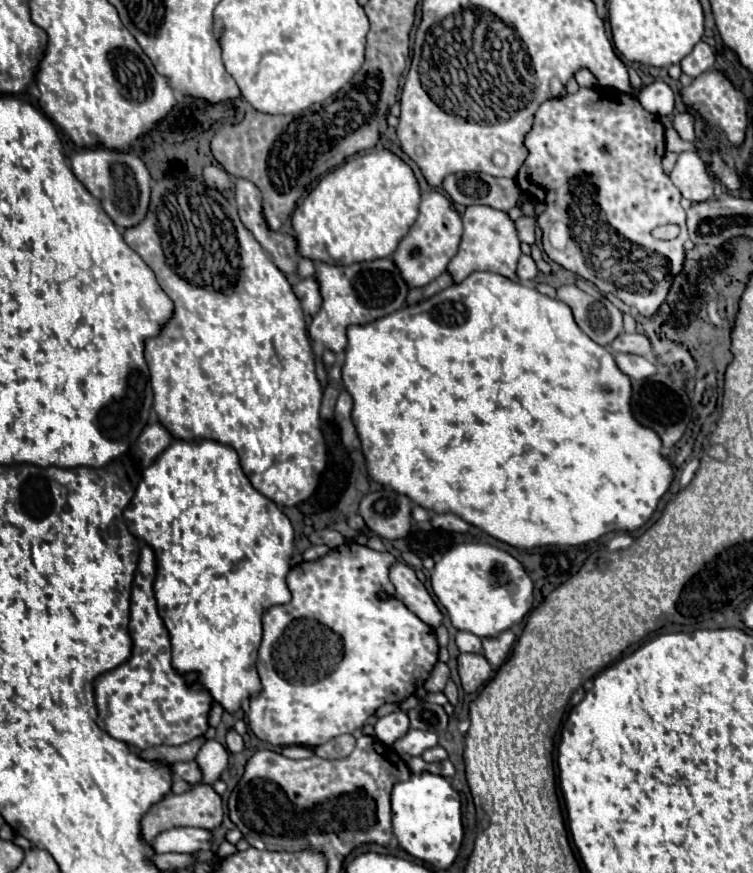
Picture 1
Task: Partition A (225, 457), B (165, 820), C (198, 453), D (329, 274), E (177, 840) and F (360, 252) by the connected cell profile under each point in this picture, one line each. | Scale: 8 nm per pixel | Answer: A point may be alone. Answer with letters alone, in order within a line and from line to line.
A C
B
D
E
F

